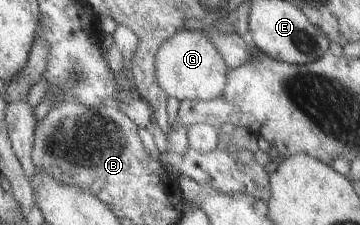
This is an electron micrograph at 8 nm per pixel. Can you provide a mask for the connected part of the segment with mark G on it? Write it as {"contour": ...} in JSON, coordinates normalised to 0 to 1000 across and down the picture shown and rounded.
{"contour":[[[500,124],[444,200],[425,271],[436,382],[497,453],[603,436],[625,391],[631,307],[597,200],[550,129]]]}

